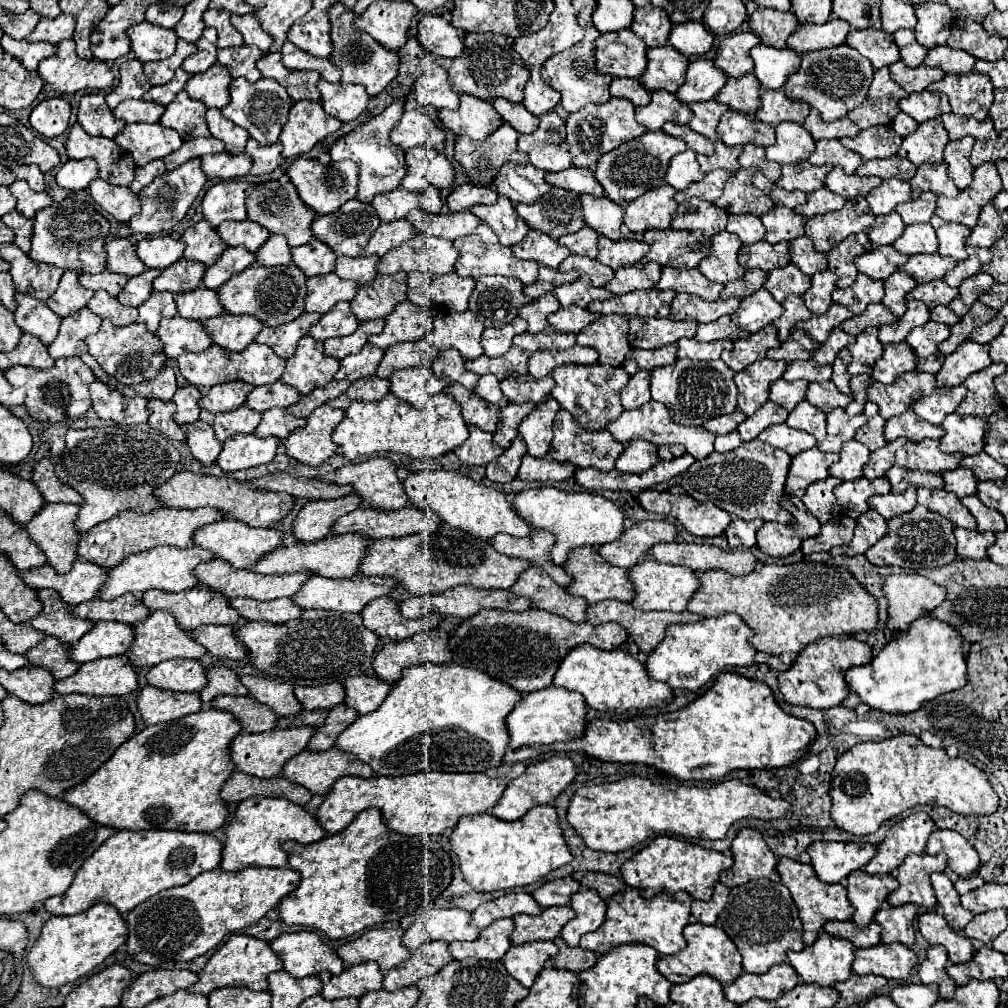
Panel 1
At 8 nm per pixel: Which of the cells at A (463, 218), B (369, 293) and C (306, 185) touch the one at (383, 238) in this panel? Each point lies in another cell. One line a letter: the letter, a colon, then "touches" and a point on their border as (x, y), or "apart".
A: touches (410, 223)
B: apart
C: apart

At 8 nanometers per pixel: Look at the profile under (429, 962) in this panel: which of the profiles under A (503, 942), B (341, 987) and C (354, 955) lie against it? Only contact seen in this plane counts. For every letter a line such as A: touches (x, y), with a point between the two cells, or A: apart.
A: touches (450, 952)
B: touches (383, 979)
C: touches (399, 964)

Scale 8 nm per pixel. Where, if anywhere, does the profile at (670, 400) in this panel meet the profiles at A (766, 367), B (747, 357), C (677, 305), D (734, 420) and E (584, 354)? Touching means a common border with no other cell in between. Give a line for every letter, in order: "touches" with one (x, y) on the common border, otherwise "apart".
A: touches (736, 389)
B: touches (727, 365)
C: apart
D: touches (719, 415)
E: apart

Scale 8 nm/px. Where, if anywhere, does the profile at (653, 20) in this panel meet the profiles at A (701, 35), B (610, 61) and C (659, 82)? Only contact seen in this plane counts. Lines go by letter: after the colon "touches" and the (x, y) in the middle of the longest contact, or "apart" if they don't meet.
A: touches (669, 34)
B: touches (639, 37)
C: touches (658, 46)

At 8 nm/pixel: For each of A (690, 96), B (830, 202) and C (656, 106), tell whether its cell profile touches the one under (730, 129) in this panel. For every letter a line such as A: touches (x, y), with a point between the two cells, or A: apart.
A: apart
B: apart
C: apart

